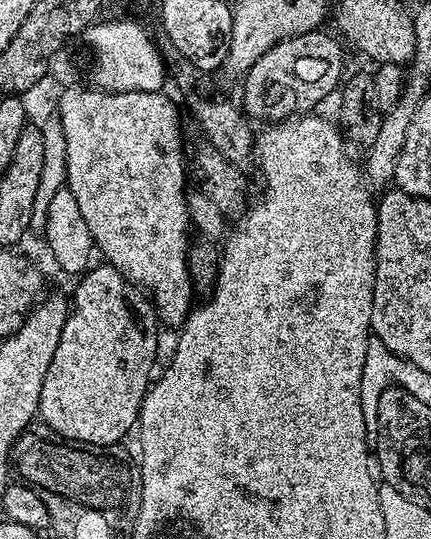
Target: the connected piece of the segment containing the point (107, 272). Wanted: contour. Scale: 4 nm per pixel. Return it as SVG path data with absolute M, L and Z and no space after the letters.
M100 265L86 269L76 279L77 287L73 290L59 348L55 348L51 368L47 368L47 376L43 376L43 392L39 396L37 413L40 421L45 421L49 425L46 427L61 438L109 448L114 445L112 442L119 441L128 430L130 433L136 427L137 418L141 415L141 405L154 377L159 319L146 291L127 281L113 266Z

